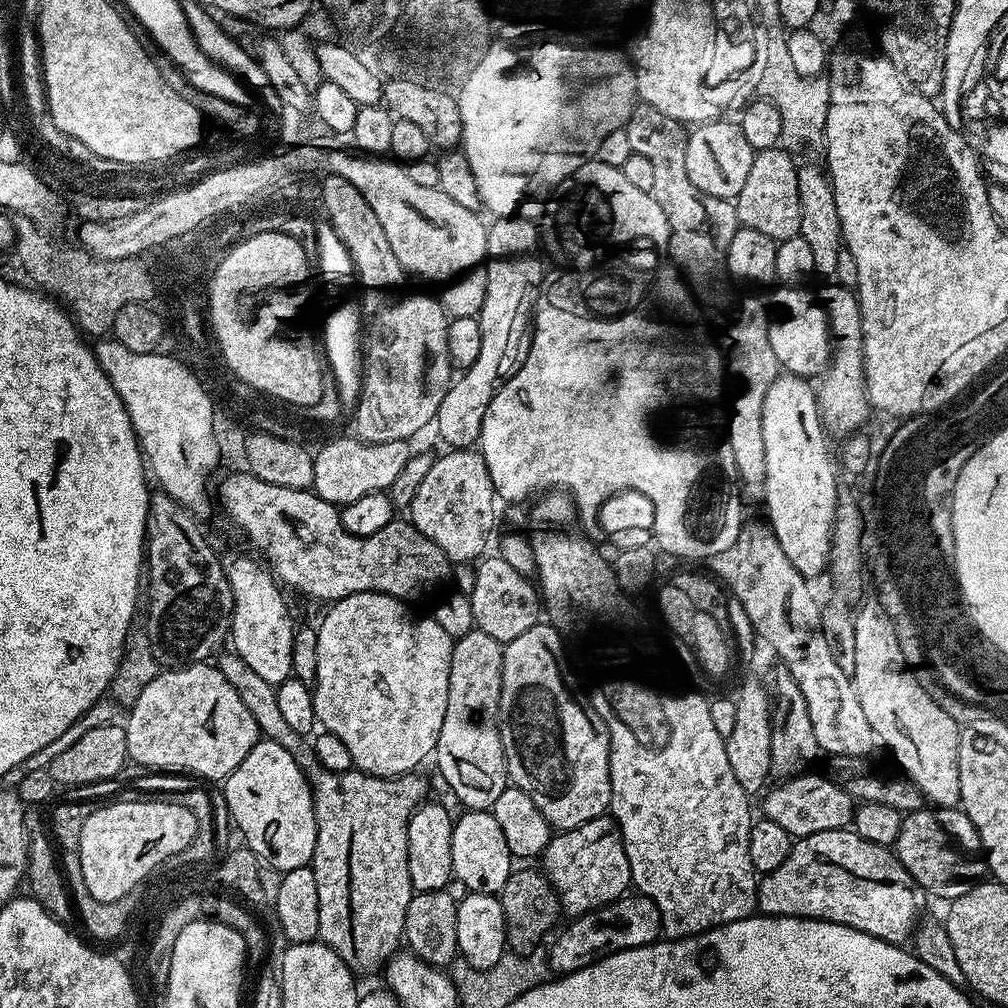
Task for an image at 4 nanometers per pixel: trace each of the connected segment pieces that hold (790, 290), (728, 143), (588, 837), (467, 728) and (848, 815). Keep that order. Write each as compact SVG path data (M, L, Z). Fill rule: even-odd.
M780 286L770 300L770 346L785 373L816 378L828 367L832 354L832 338L828 330L825 305L804 286ZM813 376L813 377L812 377Z
M728 118L710 120L697 124L688 132L686 142L686 174L690 174L690 182L698 186L706 194L714 198L735 201L742 190L742 185L750 175L750 162L754 149L746 142L746 134L742 134L739 123L728 121Z
M608 814L594 818L577 828L557 831L544 847L543 860L542 871L559 896L561 909L572 918L601 908L612 900L619 900L632 884L624 840L615 819Z
M473 630L459 637L453 643L450 658L450 686L446 694L446 718L442 718L442 730L434 753L434 761L440 767L440 776L448 783L448 788L461 800L468 810L490 810L498 802L498 794L509 787L508 767L504 761L502 738L498 717L500 715L500 695L502 694L502 658L504 645L490 634Z
M812 775L793 776L779 781L775 785L777 788L769 787L762 796L763 819L778 822L778 826L782 826L782 830L789 832L793 838L818 834L822 830L848 828L854 811L853 796L838 787L827 775Z

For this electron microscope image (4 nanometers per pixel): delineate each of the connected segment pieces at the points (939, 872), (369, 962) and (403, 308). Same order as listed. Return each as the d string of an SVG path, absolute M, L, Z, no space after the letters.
M921 806L916 812L907 813L894 851L902 866L929 897L945 896L944 900L948 902L965 894L970 882L986 868L978 830L974 830L974 822L970 822L959 807Z
M225 651L219 660L220 672L226 678L226 682L234 686L234 694L242 698L246 710L250 710L261 733L267 739L278 742L278 746L290 750L290 754L300 763L300 768L308 777L316 815L316 845L310 867L314 874L314 883L318 885L319 939L330 945L338 954L338 958L342 958L342 962L346 962L353 973L361 974L360 972L372 972L375 968L376 971L383 969L389 958L395 956L401 947L406 906L410 906L414 895L408 869L408 823L416 809L425 803L427 782L420 777L419 771L407 772L405 776L372 776L369 772L359 770L331 772L324 768L315 752L306 743L305 737L290 730L284 715L278 710L276 685L266 682L257 672L250 670L250 666L246 666L246 662L242 662L242 658L236 655L235 651Z
M416 292L413 296L408 296L405 300L400 300L397 304L392 304L389 308L384 308L376 316L376 325L372 328L372 341L366 344L366 359L362 364L362 387L360 389L360 402L356 406L354 419L356 419L355 435L364 440L367 444L377 444L378 442L390 442L391 440L411 441L415 432L420 432L424 427L431 425L438 414L438 406L442 406L442 398L446 398L448 387L452 385L454 379L454 369L449 351L446 350L446 330L448 329L449 315L435 295L423 296Z

